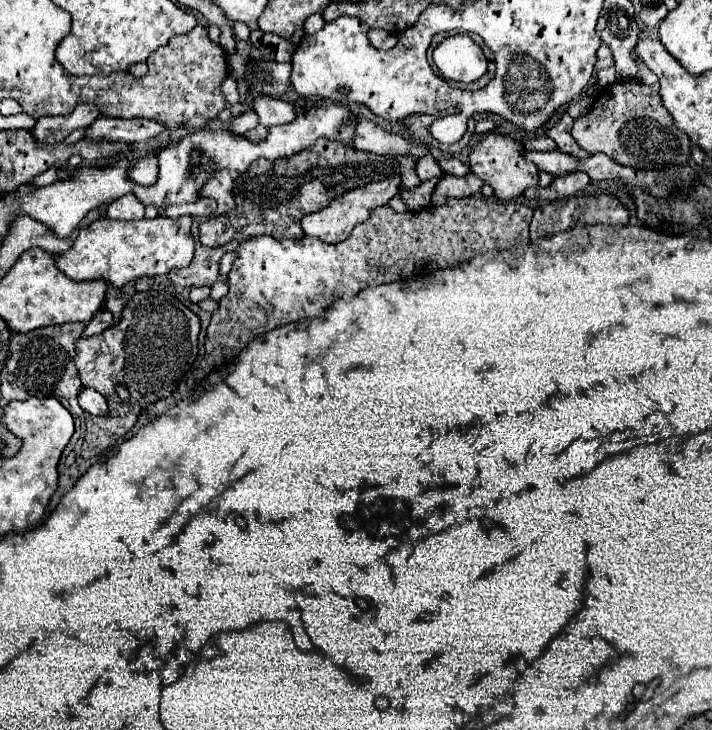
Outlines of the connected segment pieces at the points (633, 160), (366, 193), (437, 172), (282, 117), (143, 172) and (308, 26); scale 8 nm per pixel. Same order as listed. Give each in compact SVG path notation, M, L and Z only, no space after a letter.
M638 80L606 86L590 112L574 120L572 136L586 152L602 152L630 168L666 168L686 164L690 158L688 134L676 128L670 112L664 108L658 84L646 86Z
M394 176L392 180L384 180L384 182L372 182L366 186L360 186L356 190L346 192L344 196L334 198L334 202L330 202L328 208L324 208L322 212L314 212L310 216L304 216L302 220L302 228L308 236L314 236L326 244L338 244L342 240L346 240L352 232L352 228L360 222L364 222L370 214L372 208L376 206L384 206L388 204L388 200L392 200L400 190L400 176Z
M428 154L428 156L424 156L424 158L418 160L418 164L416 164L416 174L418 174L420 180L430 180L430 178L440 178L440 176L442 176L442 170L438 168L434 156Z
M258 96L254 100L254 110L260 118L260 124L270 128L278 124L290 124L296 118L296 108L290 102L268 98L268 96Z
M148 152L140 156L130 168L128 168L128 180L140 186L150 186L158 180L158 158L156 152Z
M312 14L308 20L306 20L306 24L304 24L304 32L306 34L312 34L312 32L318 32L318 30L322 30L324 28L324 18L322 18L322 14Z

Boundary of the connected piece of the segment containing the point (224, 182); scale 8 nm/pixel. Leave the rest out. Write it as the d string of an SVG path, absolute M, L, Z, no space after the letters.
M226 168L212 172L208 180L202 184L200 194L206 198L214 198L218 202L216 212L228 212L234 208L234 198L232 198L232 178Z

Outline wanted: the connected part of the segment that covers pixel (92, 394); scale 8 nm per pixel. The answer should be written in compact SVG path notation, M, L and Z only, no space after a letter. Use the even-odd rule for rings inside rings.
M84 388L78 396L78 402L80 402L80 408L92 416L104 416L108 414L108 404L106 404L106 398L92 390L92 388Z

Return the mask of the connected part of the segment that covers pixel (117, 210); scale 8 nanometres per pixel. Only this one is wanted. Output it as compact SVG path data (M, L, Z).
M126 194L108 206L108 216L118 220L144 218L144 204L134 194Z

